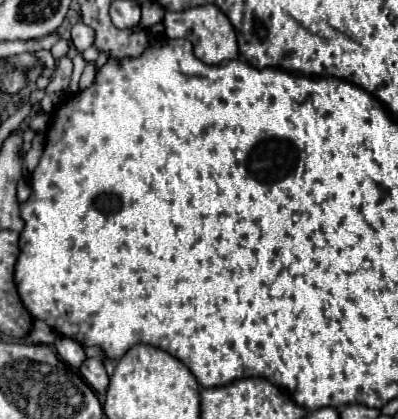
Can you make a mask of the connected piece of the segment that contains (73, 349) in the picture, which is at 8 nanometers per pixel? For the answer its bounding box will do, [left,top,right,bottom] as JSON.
[54,336,86,368]

